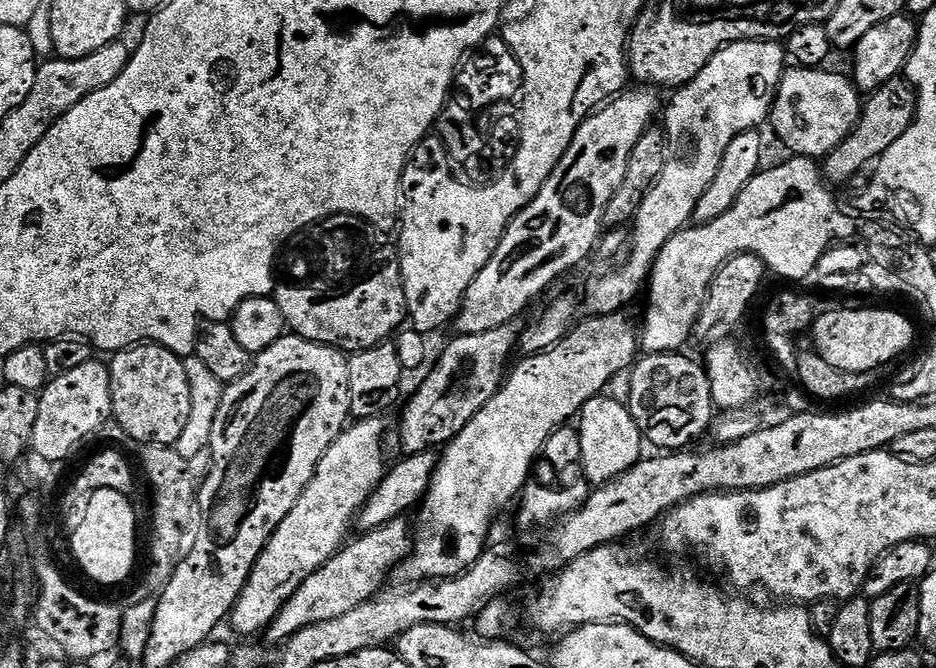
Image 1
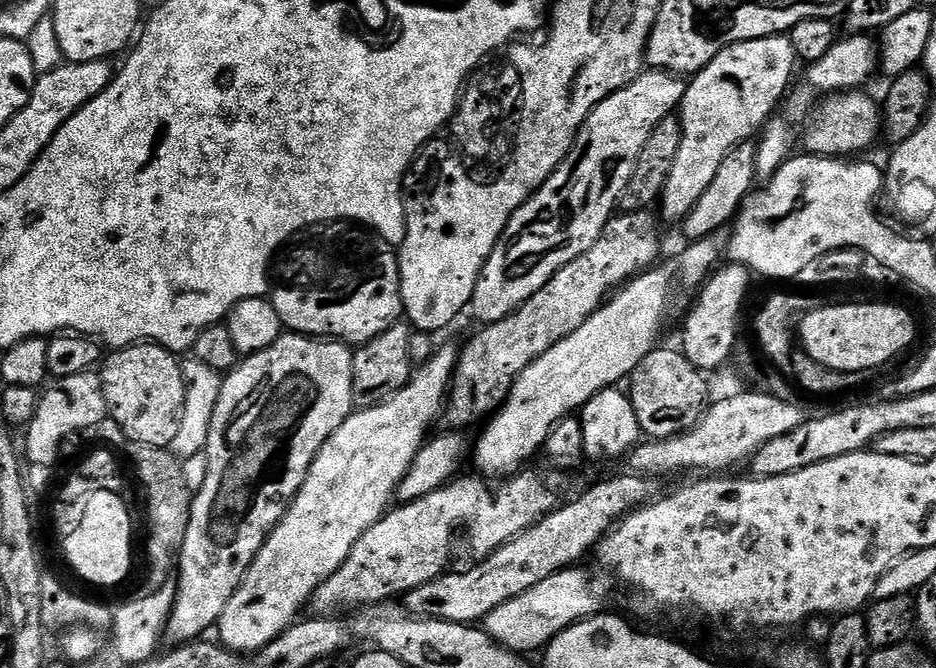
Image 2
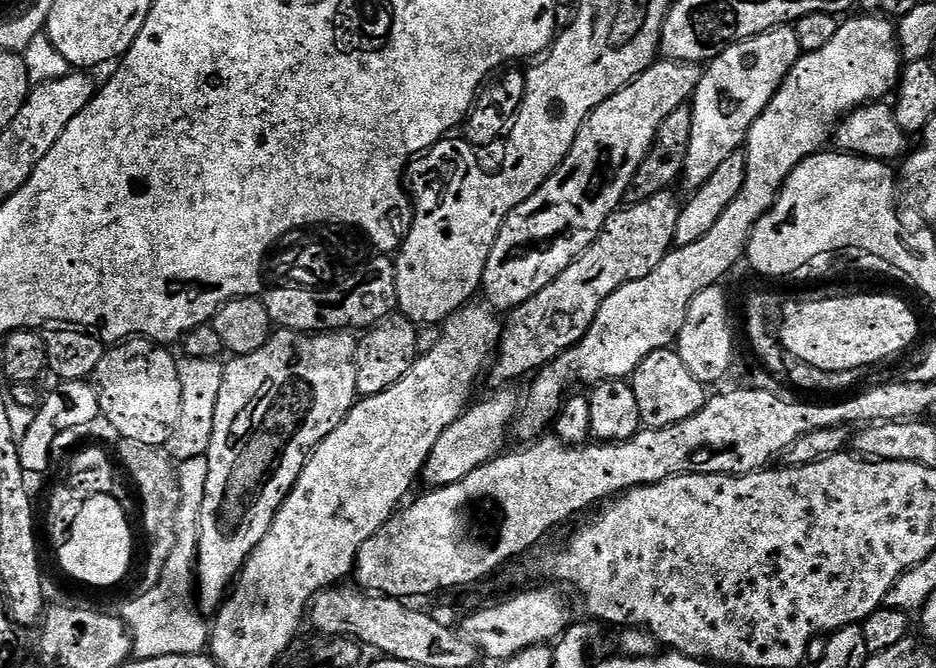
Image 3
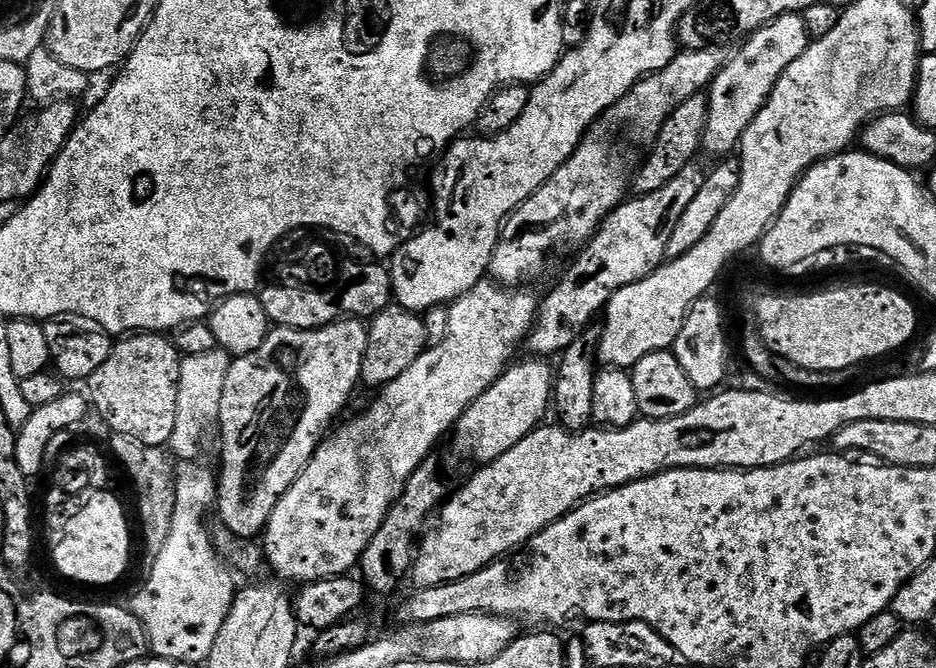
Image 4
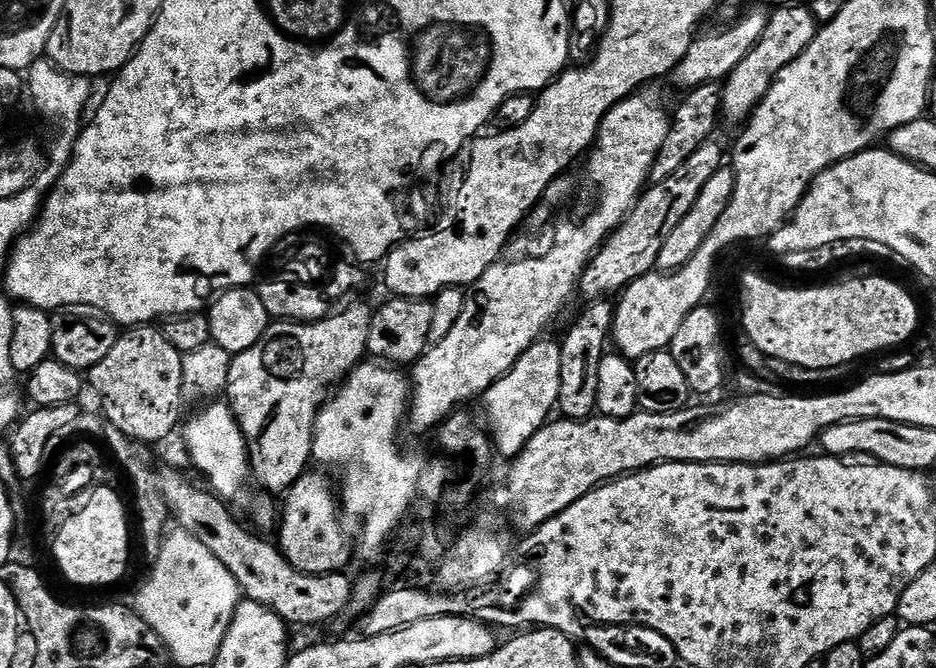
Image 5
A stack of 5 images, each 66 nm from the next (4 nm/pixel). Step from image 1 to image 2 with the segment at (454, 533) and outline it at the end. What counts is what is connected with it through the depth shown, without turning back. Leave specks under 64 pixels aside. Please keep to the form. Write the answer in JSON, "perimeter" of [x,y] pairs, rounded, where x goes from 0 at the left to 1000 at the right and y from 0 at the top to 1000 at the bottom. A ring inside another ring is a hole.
{"perimeter":[[[698,398],[666,427],[613,500],[600,506],[579,536],[566,542],[549,572],[542,599],[516,636],[517,648],[506,665],[510,708],[518,714],[550,713],[573,675],[582,669],[585,653],[598,629],[610,624],[635,590],[670,570],[675,555],[702,519],[716,461],[716,425],[720,407]],[[522,633],[522,635],[521,635]],[[521,635],[521,636],[520,636]],[[564,689],[564,690],[563,690]],[[518,707],[518,708],[517,708]]]}

